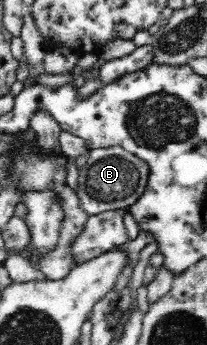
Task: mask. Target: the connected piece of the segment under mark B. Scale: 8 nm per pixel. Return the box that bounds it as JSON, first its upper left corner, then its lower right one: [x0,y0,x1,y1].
[75,146,148,216]

